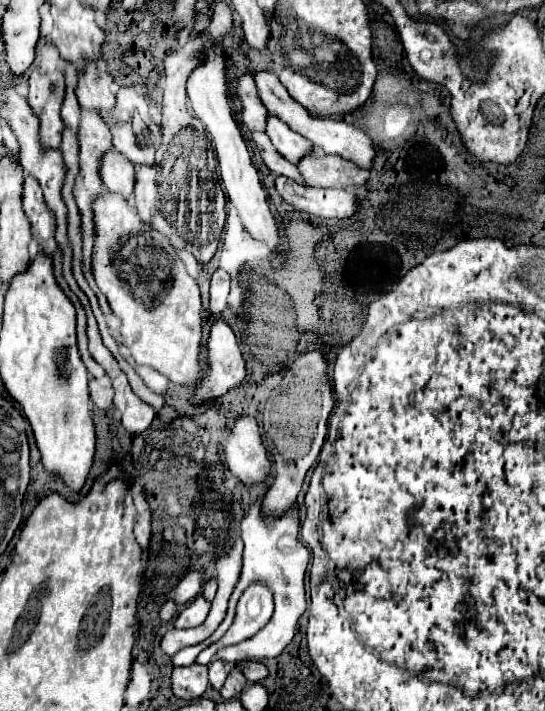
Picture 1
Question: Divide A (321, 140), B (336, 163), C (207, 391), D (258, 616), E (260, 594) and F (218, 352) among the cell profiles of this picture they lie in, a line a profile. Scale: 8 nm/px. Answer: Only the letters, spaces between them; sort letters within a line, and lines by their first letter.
A
B
C F
D E

